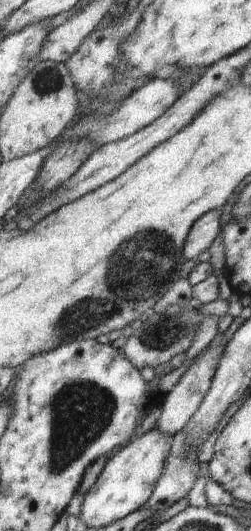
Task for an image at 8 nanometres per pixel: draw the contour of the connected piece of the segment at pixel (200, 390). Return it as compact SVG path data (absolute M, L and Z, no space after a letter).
M217 332L209 345L195 357L195 361L188 366L186 372L169 392L162 407L162 414L155 427L159 429L161 433L174 436L189 425L189 417L192 413L195 413L197 405L201 403L205 392L208 390L211 378L215 373L215 369L217 369L217 363L219 363L219 359L221 359L221 355L223 355L223 349L225 349L225 345L227 345L227 342L223 341L222 338L223 333Z

